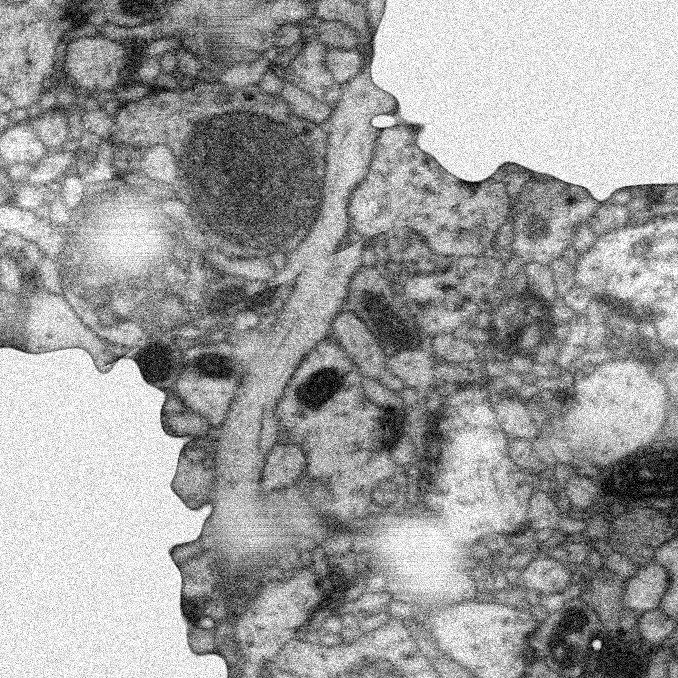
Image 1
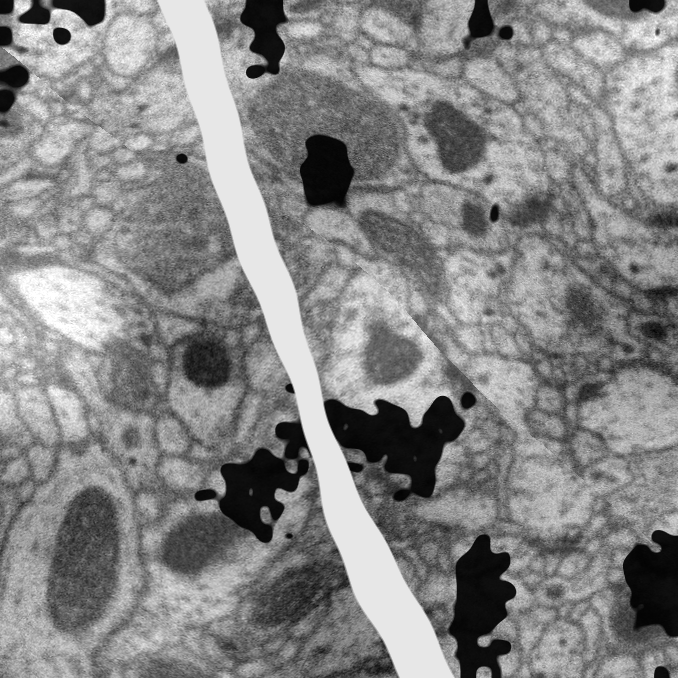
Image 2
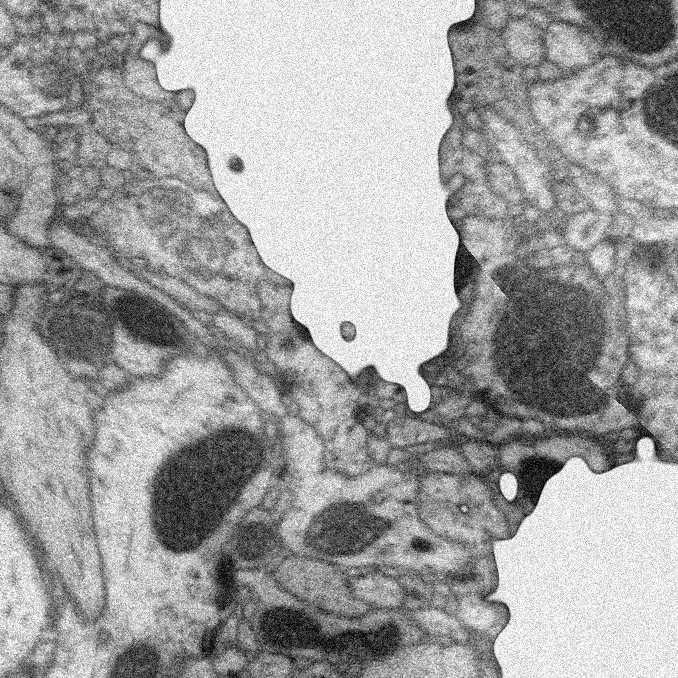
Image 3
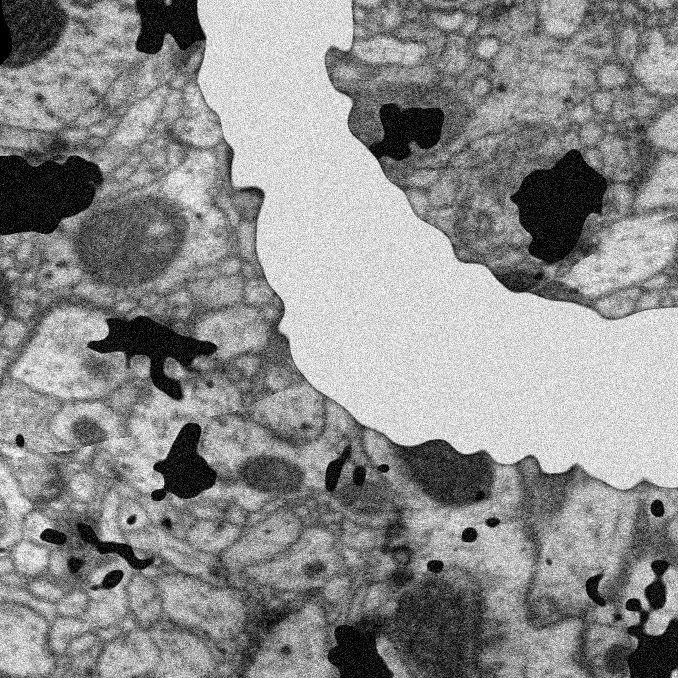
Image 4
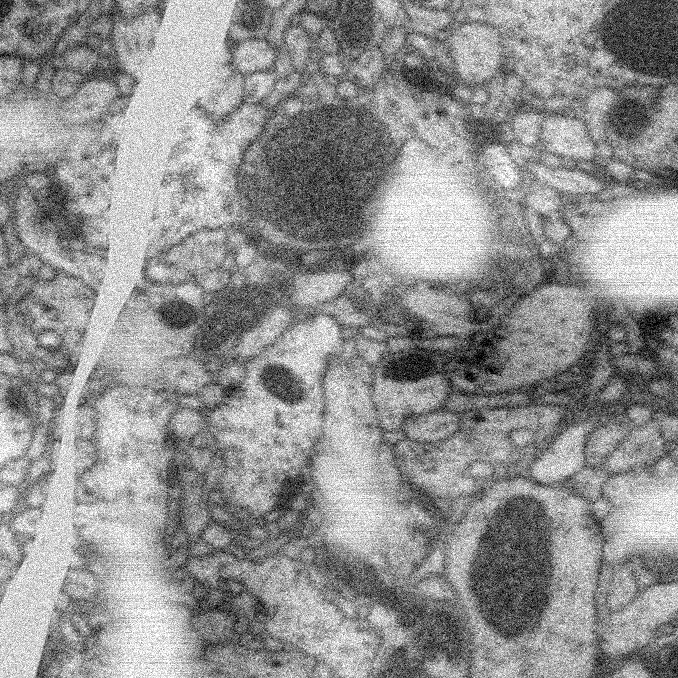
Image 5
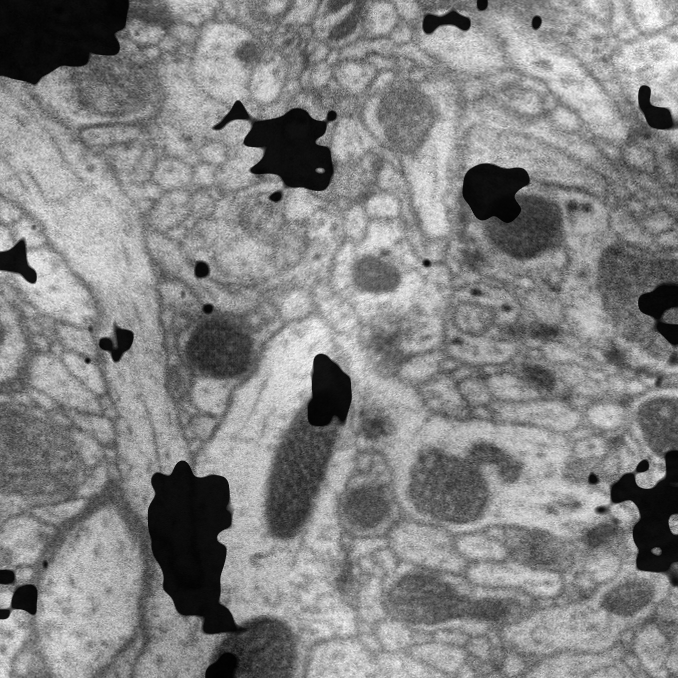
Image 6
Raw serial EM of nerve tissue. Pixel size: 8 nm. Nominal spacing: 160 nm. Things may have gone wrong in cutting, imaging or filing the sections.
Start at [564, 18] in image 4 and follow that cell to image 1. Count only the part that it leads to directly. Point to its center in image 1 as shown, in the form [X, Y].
[91, 64]

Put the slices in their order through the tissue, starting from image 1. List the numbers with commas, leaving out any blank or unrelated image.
1, 5, 2, 4, 3, 6

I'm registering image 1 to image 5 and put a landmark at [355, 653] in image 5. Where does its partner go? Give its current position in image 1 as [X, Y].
[245, 649]

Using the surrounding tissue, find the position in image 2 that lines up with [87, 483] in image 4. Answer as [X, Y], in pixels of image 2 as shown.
[608, 550]

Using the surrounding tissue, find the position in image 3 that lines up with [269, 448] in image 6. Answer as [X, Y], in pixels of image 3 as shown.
[177, 434]

